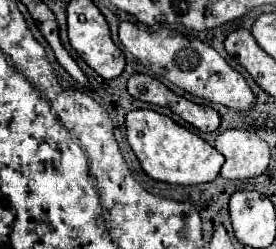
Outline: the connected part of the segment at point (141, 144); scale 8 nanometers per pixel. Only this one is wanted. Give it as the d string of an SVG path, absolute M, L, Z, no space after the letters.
M154 110L128 112L126 136L134 154L140 160L142 170L152 180L158 180L158 182L184 184L184 186L212 182L224 164L224 156L214 146L210 146L208 142L204 142L200 136L186 130L184 126L176 124L172 118L158 114Z

